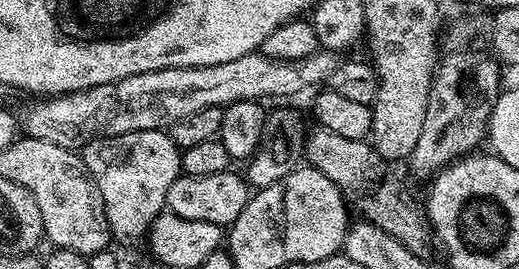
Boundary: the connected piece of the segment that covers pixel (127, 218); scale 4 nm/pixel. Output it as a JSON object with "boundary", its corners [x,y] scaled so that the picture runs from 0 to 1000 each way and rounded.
{"boundary":[[[291,480],[289,487],[258,487],[239,494],[233,509],[195,509],[179,517],[160,543],[158,580],[162,617],[175,643],[189,710],[200,743],[200,781],[208,818],[208,851],[218,885],[231,896],[262,896],[279,877],[291,855],[301,803],[318,788],[324,755],[328,680],[349,654],[347,550],[335,532],[329,491],[314,480]]]}

